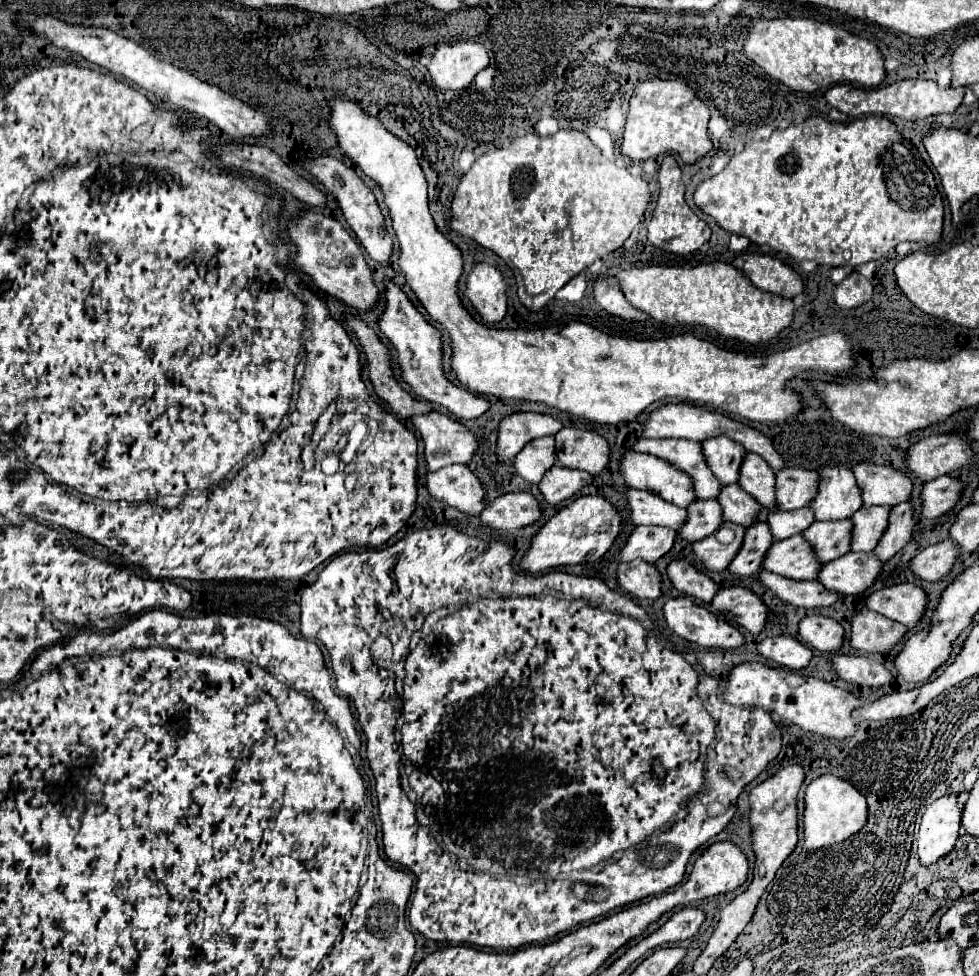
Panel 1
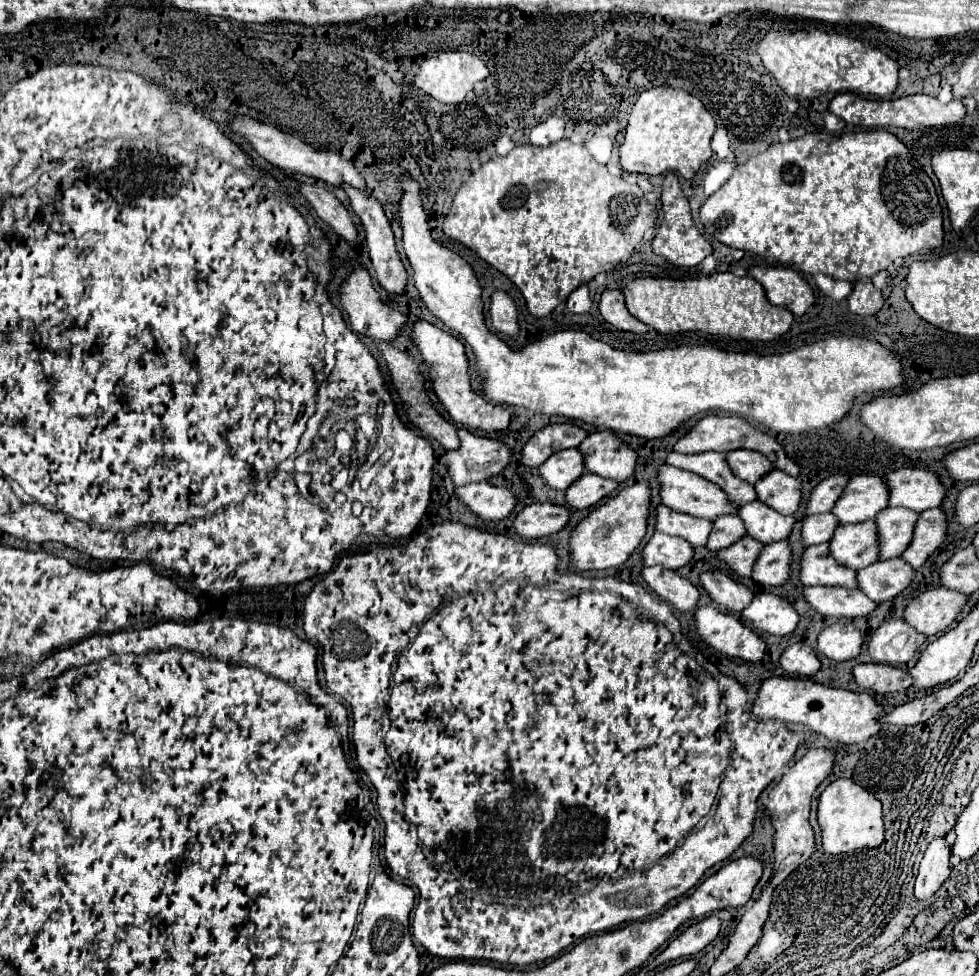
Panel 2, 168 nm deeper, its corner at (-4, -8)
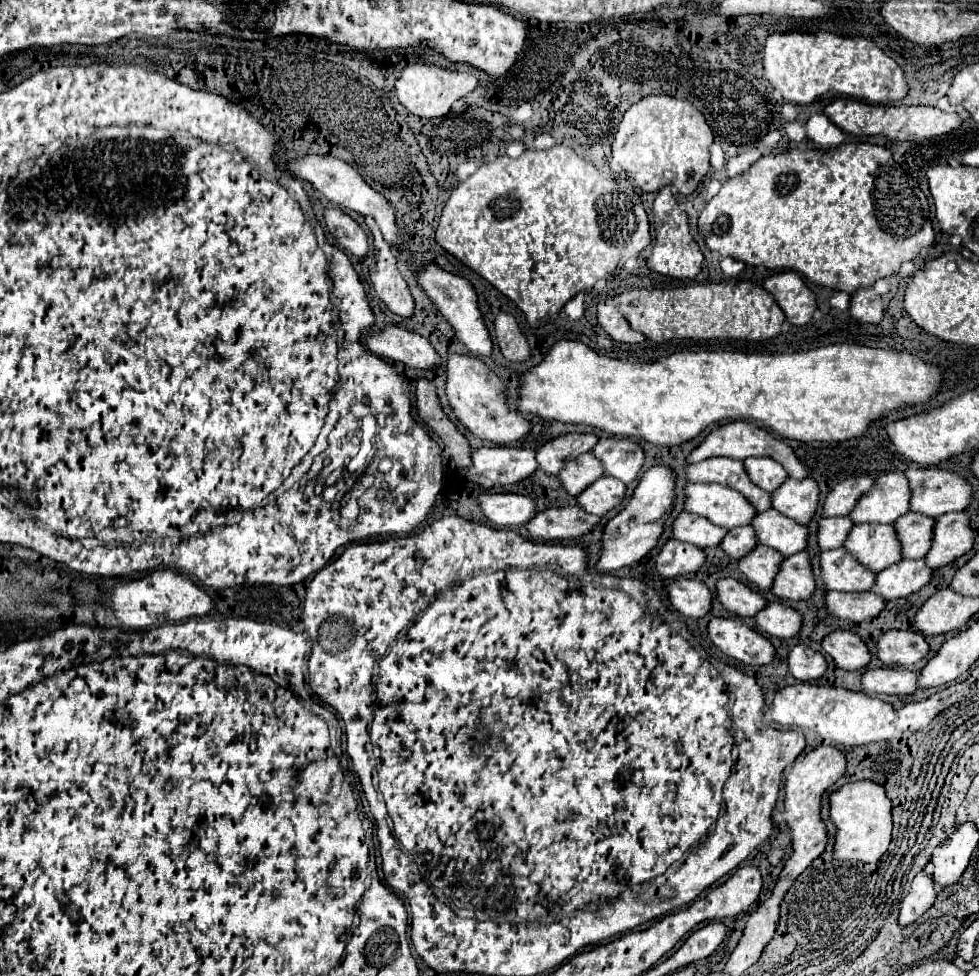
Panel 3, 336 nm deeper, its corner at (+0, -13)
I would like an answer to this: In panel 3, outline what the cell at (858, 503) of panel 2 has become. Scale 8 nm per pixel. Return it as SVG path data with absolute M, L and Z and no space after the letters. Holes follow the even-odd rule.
M885 473L875 479L869 493L865 493L849 519L853 523L893 523L909 509L909 483L903 473Z

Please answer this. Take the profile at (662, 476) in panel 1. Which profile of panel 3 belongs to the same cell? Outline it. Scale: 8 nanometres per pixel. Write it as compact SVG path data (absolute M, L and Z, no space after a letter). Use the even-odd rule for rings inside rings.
M687 483L685 485L685 511L709 519L713 525L733 529L739 525L749 525L757 511L753 505L741 497L741 493L709 483Z

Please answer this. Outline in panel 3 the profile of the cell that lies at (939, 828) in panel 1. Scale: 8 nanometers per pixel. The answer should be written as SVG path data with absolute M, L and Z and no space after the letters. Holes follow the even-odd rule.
M921 869L913 883L911 883L911 891L909 895L901 901L901 913L899 913L899 923L901 925L909 925L915 919L919 919L935 901L937 891L935 891L935 881L933 877Z

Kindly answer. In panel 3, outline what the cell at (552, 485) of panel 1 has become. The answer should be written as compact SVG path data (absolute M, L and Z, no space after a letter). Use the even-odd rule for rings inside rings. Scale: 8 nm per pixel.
M601 477L595 483L591 483L583 493L575 497L577 505L593 515L605 515L613 507L621 503L625 497L625 483L609 477Z

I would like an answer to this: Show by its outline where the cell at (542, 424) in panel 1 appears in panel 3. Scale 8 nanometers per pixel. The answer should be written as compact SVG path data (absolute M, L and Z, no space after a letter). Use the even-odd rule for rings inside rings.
M565 433L555 439L549 439L537 449L539 469L557 475L565 461L589 451L597 443L597 439L599 437L593 433Z

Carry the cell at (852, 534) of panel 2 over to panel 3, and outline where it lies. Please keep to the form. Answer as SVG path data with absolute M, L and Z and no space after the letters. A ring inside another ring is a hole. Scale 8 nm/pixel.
M853 525L843 547L853 555L855 561L873 573L901 561L901 547L893 525Z

